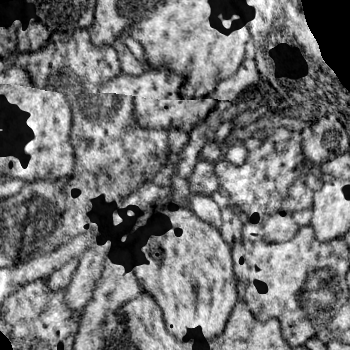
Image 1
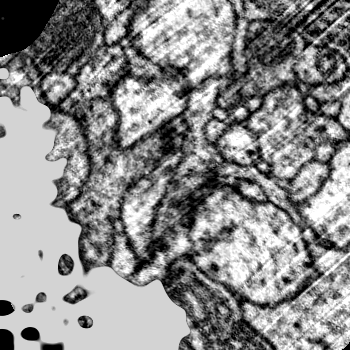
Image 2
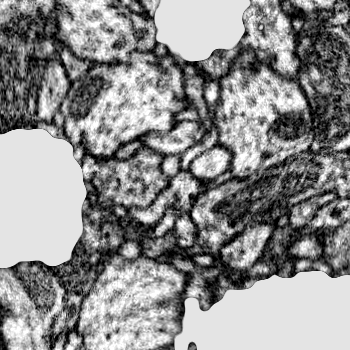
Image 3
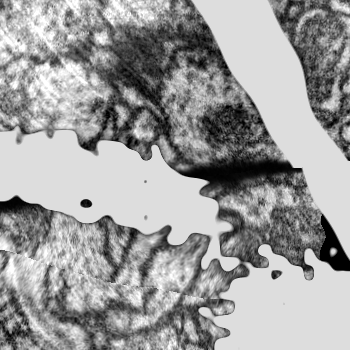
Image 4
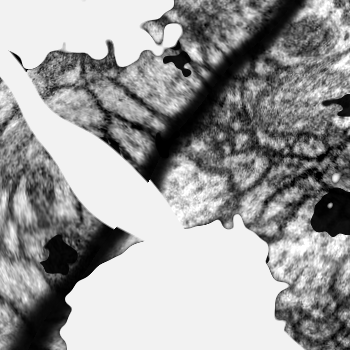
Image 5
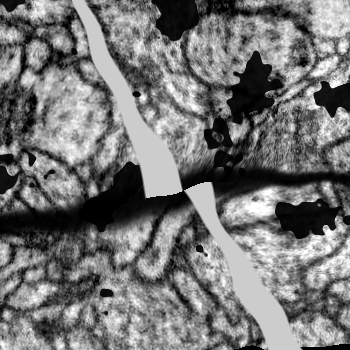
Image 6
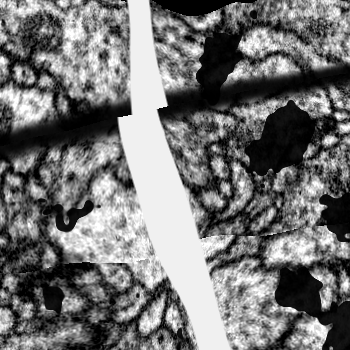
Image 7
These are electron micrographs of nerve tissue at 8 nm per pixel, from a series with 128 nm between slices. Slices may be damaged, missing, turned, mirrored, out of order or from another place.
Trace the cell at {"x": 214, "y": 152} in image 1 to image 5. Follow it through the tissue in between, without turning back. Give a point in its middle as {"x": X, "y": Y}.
{"x": 245, "y": 141}

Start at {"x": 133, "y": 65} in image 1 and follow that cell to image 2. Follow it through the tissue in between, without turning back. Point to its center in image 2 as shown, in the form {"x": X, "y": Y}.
{"x": 137, "y": 65}

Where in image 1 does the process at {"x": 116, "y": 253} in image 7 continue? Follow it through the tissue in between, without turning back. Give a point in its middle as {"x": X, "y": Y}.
{"x": 203, "y": 34}

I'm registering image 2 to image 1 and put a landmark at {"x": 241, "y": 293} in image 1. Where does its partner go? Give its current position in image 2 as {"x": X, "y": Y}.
{"x": 313, "y": 233}

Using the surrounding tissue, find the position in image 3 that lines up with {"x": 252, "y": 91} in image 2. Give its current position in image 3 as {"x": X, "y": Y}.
{"x": 115, "y": 231}

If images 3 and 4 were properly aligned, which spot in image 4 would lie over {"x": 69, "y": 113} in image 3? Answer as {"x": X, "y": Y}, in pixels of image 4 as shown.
{"x": 6, "y": 99}

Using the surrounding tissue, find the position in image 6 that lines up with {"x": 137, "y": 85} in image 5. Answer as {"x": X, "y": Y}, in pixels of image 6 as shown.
{"x": 49, "y": 140}

